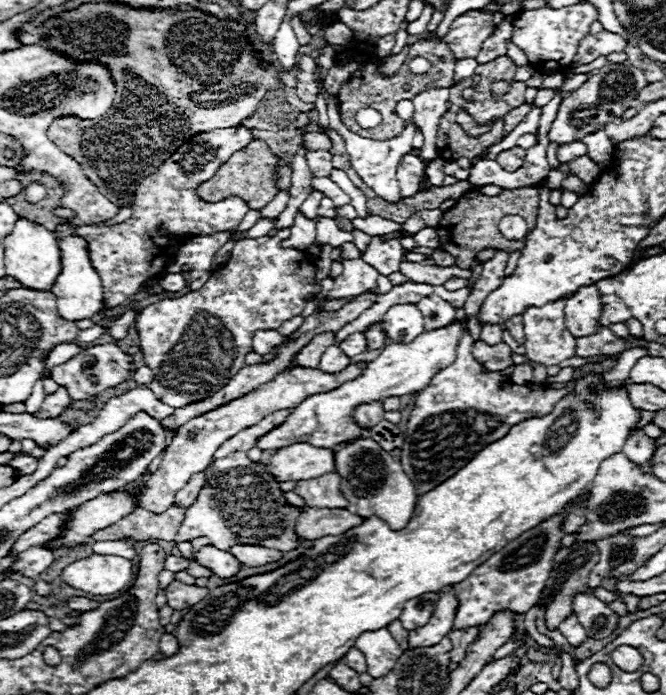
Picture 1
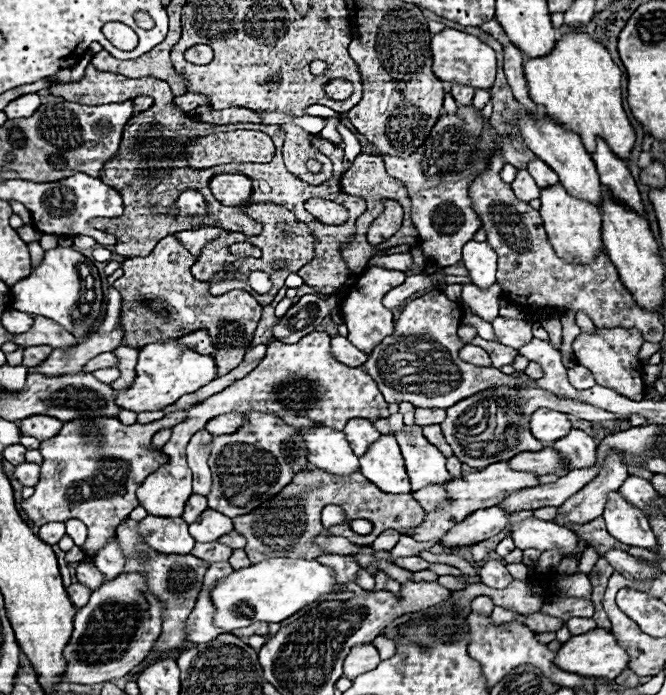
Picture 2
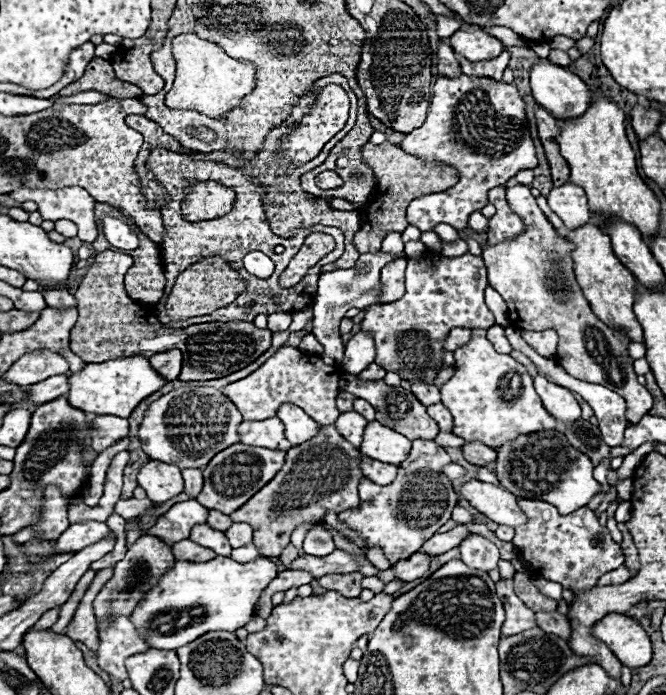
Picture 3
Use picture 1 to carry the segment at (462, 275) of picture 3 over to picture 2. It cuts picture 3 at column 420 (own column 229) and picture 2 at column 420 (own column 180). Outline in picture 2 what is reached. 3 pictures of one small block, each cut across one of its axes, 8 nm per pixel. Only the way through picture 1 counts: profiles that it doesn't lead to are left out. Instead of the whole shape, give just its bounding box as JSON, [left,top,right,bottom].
[362,290,516,408]

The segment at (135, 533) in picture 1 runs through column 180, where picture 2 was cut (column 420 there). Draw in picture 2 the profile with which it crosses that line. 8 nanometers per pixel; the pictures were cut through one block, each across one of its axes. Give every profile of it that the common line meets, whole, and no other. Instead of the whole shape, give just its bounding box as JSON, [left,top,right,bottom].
[232,468,424,564]

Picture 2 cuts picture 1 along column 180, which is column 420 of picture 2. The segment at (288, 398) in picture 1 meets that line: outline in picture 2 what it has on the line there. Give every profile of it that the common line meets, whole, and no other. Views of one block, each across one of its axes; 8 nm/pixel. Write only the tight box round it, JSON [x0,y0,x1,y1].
[394,426,450,490]

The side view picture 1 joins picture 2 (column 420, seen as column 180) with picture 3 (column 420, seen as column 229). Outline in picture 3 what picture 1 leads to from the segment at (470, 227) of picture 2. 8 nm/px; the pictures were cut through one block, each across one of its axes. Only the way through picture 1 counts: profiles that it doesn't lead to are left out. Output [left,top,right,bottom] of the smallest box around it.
[398,74,538,232]

